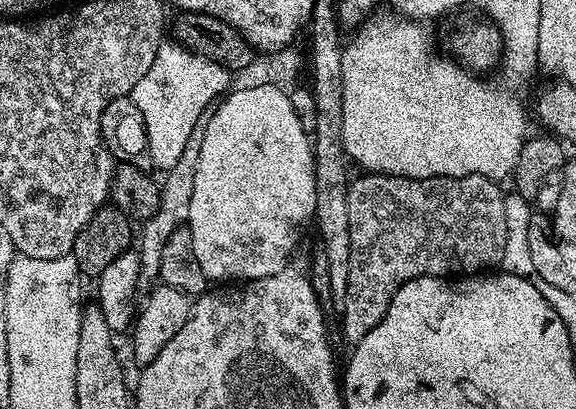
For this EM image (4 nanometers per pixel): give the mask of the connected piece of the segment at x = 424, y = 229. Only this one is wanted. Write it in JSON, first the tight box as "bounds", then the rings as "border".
{"bounds":[341,172,507,344],"border":[[[367,172],[350,183],[347,188],[349,200],[349,240],[351,241],[351,259],[349,260],[349,288],[345,292],[345,300],[341,304],[343,318],[341,318],[343,337],[348,343],[354,344],[363,339],[385,316],[397,288],[414,278],[420,278],[428,274],[434,278],[440,276],[475,276],[488,268],[500,265],[505,256],[505,240],[507,229],[505,228],[505,194],[499,191],[500,183],[493,178],[485,176],[461,176],[460,178],[402,178],[392,174],[377,174]]]}

